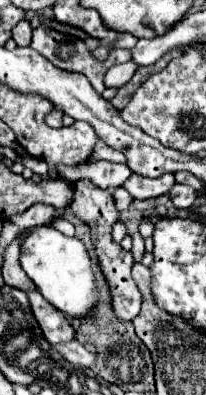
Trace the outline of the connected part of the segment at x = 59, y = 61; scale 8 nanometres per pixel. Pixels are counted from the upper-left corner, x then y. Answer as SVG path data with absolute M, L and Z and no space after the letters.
M39 24L35 30L33 30L33 42L31 42L31 48L39 50L47 60L51 60L57 68L63 68L63 70L71 70L71 72L81 72L89 78L89 82L93 84L93 88L97 92L103 92L105 90L105 72L113 66L113 64L121 64L121 62L127 62L131 58L131 52L129 50L123 50L123 48L115 48L109 52L107 60L97 60L91 50L87 50L85 42L81 38L75 38L75 36L67 36L63 32L57 32L57 30L51 30L47 28L45 24Z

